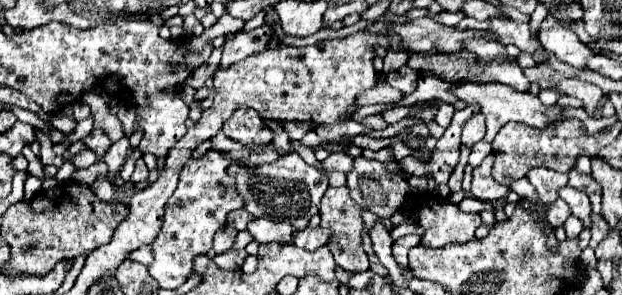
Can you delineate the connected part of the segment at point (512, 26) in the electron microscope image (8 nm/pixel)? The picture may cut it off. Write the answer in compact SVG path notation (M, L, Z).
M492 18L492 20L490 20L490 26L488 26L488 32L496 34L498 42L502 42L504 46L514 44L514 46L518 46L518 48L524 50L524 52L532 52L532 54L544 52L546 58L552 56L550 52L546 52L546 50L542 48L542 44L538 42L538 38L534 38L534 36L530 34L528 24L518 24L518 22L506 20L506 18Z

